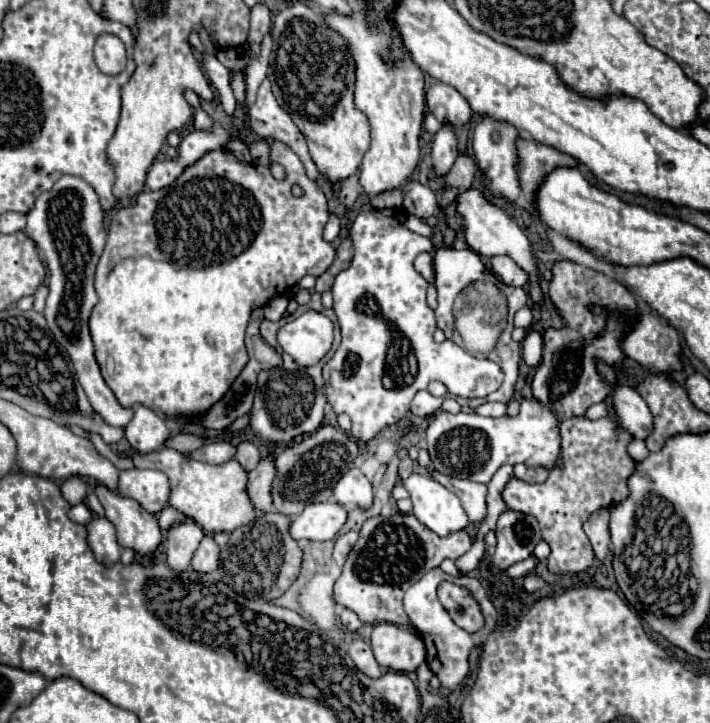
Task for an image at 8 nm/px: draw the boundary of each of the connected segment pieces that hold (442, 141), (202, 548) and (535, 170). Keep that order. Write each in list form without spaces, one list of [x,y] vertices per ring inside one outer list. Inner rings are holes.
[[[442,123],[440,131],[434,135],[432,143],[432,165],[438,175],[446,175],[458,155],[458,141],[454,127],[450,123]]]
[[[206,535],[192,557],[192,569],[200,571],[200,573],[214,571],[218,567],[218,553],[220,553],[218,543],[214,541],[212,535]]]
[[[522,137],[518,139],[518,177],[530,203],[546,173],[550,173],[554,167],[572,167],[572,165],[580,163],[574,157],[564,155],[548,145],[540,145]]]

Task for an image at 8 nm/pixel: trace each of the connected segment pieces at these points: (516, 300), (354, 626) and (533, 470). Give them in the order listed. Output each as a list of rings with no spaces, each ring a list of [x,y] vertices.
[[[516,287],[516,291],[514,289],[504,289],[504,295],[508,299],[508,313],[516,313],[528,301],[528,295],[526,295],[526,291],[522,287]]]
[[[342,609],[340,611],[340,619],[342,619],[342,623],[344,623],[344,627],[348,631],[358,631],[360,625],[362,625],[362,621],[358,619],[358,615],[354,611],[350,611],[350,609]]]
[[[516,465],[514,467],[516,477],[528,481],[528,483],[542,483],[548,477],[548,469],[546,467],[526,467],[526,465]]]

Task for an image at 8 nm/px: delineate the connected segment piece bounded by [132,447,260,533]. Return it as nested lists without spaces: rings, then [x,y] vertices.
[[[162,447],[160,451],[146,453],[146,455],[134,455],[132,459],[138,469],[164,471],[172,485],[170,505],[182,511],[186,517],[192,517],[206,533],[218,533],[218,531],[230,533],[246,523],[252,523],[260,515],[254,503],[250,503],[250,495],[246,491],[248,471],[234,459],[222,465],[210,465],[210,463],[190,459],[168,447]]]

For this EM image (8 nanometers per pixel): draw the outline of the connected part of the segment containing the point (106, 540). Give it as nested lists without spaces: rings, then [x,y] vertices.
[[[92,515],[86,529],[88,529],[88,545],[94,551],[94,557],[100,563],[114,565],[120,559],[120,545],[116,541],[114,525],[106,517]]]

